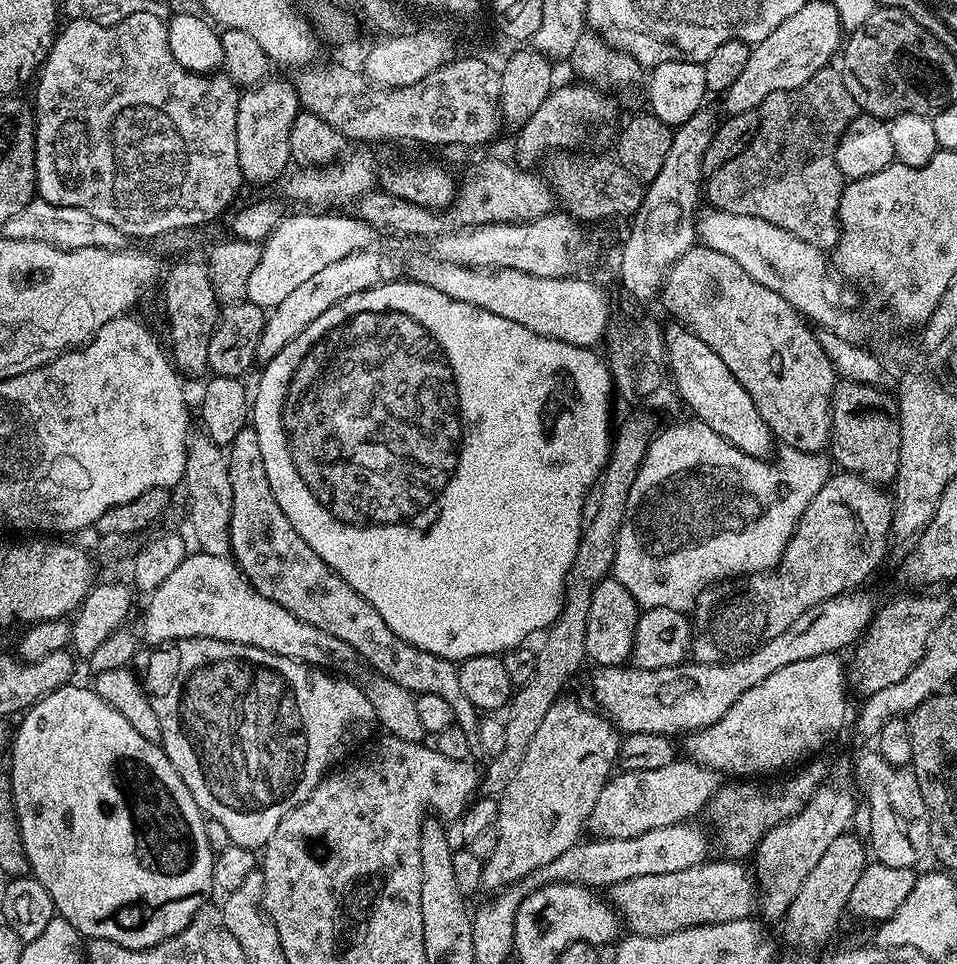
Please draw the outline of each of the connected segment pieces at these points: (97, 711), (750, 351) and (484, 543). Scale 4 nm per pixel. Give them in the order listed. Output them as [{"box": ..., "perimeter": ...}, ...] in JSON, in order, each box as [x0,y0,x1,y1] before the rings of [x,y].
[{"box":[12,682,216,948],"perimeter":[[[69,682],[63,688],[43,696],[19,720],[16,737],[12,740],[12,797],[31,875],[42,882],[42,886],[46,886],[57,913],[70,921],[80,931],[81,937],[118,942],[118,946],[127,948],[153,948],[171,936],[179,936],[197,912],[205,907],[207,900],[204,899],[213,895],[212,875],[216,858],[210,842],[206,842],[206,817],[200,811],[198,802],[194,802],[194,794],[190,794],[186,782],[182,782],[178,770],[174,770],[163,747],[146,742],[146,738],[142,738],[142,734],[138,734],[138,730],[134,730],[134,726],[130,726],[130,722],[118,714],[118,710],[98,698],[96,691],[91,687],[79,688],[76,682]]]},{"box":[658,246,838,454],"perimeter":[[[695,246],[682,254],[669,269],[666,279],[659,289],[658,300],[664,303],[664,308],[672,315],[673,321],[683,324],[689,332],[702,338],[702,342],[706,342],[706,346],[710,346],[710,350],[714,350],[714,354],[718,354],[718,358],[722,358],[722,362],[726,362],[726,370],[730,370],[730,374],[734,374],[734,378],[738,378],[738,382],[746,390],[746,394],[750,394],[754,406],[758,406],[758,414],[762,414],[762,418],[768,429],[772,431],[773,437],[779,443],[781,440],[781,445],[784,448],[820,454],[829,447],[832,434],[832,391],[838,383],[838,373],[836,367],[830,362],[826,350],[822,350],[816,332],[801,314],[794,310],[794,306],[790,306],[790,302],[786,302],[786,298],[782,298],[782,294],[774,294],[774,290],[766,290],[766,286],[762,286],[762,282],[754,282],[754,278],[750,278],[750,274],[746,274],[746,270],[742,270],[742,266],[738,266],[738,262],[734,262],[734,258],[726,258],[726,254],[718,254],[718,250]]]},{"box":[250,282,614,662],"perimeter":[[[407,282],[400,284],[379,284],[377,288],[371,288],[358,294],[350,294],[350,298],[342,298],[322,318],[314,318],[290,346],[286,346],[273,360],[263,365],[264,373],[260,376],[260,385],[254,388],[254,399],[250,404],[250,426],[258,434],[258,446],[262,446],[262,462],[266,462],[266,478],[270,478],[270,490],[274,490],[274,498],[278,498],[278,506],[282,506],[282,514],[290,518],[290,526],[302,534],[302,542],[326,562],[333,572],[346,581],[352,589],[378,614],[382,614],[382,622],[398,634],[410,646],[418,646],[418,650],[426,650],[443,660],[459,662],[469,660],[475,656],[494,656],[509,652],[512,648],[521,647],[527,636],[543,633],[558,618],[564,601],[564,583],[566,574],[570,570],[570,562],[574,562],[574,554],[578,554],[578,542],[580,534],[584,531],[586,523],[586,508],[584,512],[584,499],[588,496],[588,488],[595,489],[602,475],[602,469],[608,462],[610,445],[614,439],[614,420],[612,424],[612,398],[614,399],[614,387],[609,366],[592,348],[579,348],[573,344],[567,344],[554,338],[546,338],[542,334],[534,334],[534,330],[526,330],[518,322],[510,322],[510,318],[498,318],[498,314],[490,314],[490,310],[482,310],[478,306],[470,306],[470,302],[458,302],[438,290],[434,290],[429,284]]]}]

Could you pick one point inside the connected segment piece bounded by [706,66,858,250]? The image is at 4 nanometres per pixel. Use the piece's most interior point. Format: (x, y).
(788, 175)

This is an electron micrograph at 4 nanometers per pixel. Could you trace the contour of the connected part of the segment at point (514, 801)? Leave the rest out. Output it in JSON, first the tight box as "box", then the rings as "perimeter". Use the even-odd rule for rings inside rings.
{"box":[481,698,622,890],"perimeter":[[[561,698],[550,706],[550,710],[546,710],[546,718],[542,718],[542,726],[538,726],[530,746],[526,746],[526,755],[514,773],[514,778],[510,778],[503,792],[499,793],[500,813],[495,827],[498,842],[494,846],[494,854],[484,861],[481,889],[503,890],[515,885],[523,876],[524,879],[531,877],[542,866],[554,862],[558,854],[566,854],[566,850],[570,850],[570,846],[581,839],[580,831],[585,831],[588,816],[594,810],[594,802],[598,802],[598,794],[602,794],[613,775],[622,739],[611,719],[595,707],[592,708],[576,700]]]}

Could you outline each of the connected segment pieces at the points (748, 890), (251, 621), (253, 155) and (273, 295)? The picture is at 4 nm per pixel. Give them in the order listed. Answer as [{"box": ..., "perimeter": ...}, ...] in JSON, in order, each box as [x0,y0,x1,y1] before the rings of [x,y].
[{"box":[607,859,758,936],"perimeter":[[[719,859],[686,870],[674,870],[674,874],[642,874],[642,878],[630,878],[626,882],[618,882],[607,889],[607,899],[616,909],[623,927],[637,936],[661,936],[674,934],[674,930],[686,930],[703,924],[747,920],[753,915],[754,905],[758,900],[758,888],[754,883],[753,873],[749,869],[747,872],[740,865],[743,863],[735,859]]]},{"box":[138,550,353,666],"perimeter":[[[199,550],[185,555],[184,560],[147,597],[148,609],[144,612],[138,632],[149,645],[159,646],[173,640],[190,638],[214,638],[222,642],[234,642],[242,646],[254,646],[258,650],[270,650],[270,654],[300,660],[313,666],[328,666],[332,656],[344,660],[353,655],[345,640],[335,640],[330,634],[294,618],[290,610],[278,606],[270,598],[258,594],[244,577],[236,561],[228,556],[215,556]]]},{"box":[236,78,301,184],"perimeter":[[[269,78],[256,87],[240,92],[238,102],[238,122],[236,123],[236,141],[238,142],[238,166],[240,175],[245,181],[252,184],[268,184],[271,180],[276,180],[280,175],[285,175],[284,167],[290,164],[292,155],[290,154],[290,130],[296,117],[296,113],[301,111],[300,100],[296,97],[295,87],[284,80]]]},{"box":[247,214,374,310],"perimeter":[[[322,214],[326,216],[292,216],[285,215],[280,224],[270,235],[267,240],[263,241],[258,266],[254,266],[254,274],[250,274],[248,279],[247,299],[254,302],[262,309],[271,310],[278,306],[287,296],[293,292],[297,286],[302,286],[302,282],[307,282],[318,270],[330,266],[332,262],[339,262],[346,258],[348,254],[361,252],[365,248],[373,247],[374,229],[366,222],[356,219],[355,215],[332,216],[336,214]]]}]

